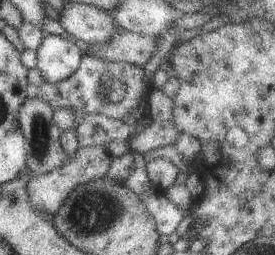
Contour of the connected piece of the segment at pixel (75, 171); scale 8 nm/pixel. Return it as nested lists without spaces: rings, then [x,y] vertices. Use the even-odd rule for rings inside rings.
[[[93,145],[91,147],[79,147],[69,163],[61,165],[59,169],[50,171],[43,175],[35,176],[28,181],[27,195],[29,195],[29,203],[39,211],[45,213],[49,218],[53,213],[57,213],[57,209],[63,205],[63,201],[67,199],[73,192],[73,189],[89,183],[93,179],[104,177],[110,170],[112,156],[105,145]]]

